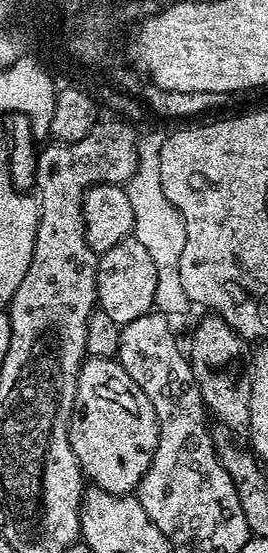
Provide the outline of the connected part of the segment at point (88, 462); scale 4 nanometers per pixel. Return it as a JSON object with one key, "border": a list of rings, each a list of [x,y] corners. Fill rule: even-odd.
{"border":[[[97,356],[84,359],[69,422],[69,446],[84,477],[94,487],[118,496],[134,493],[145,470],[149,470],[158,441],[153,404],[141,386],[125,373],[118,359]]]}

